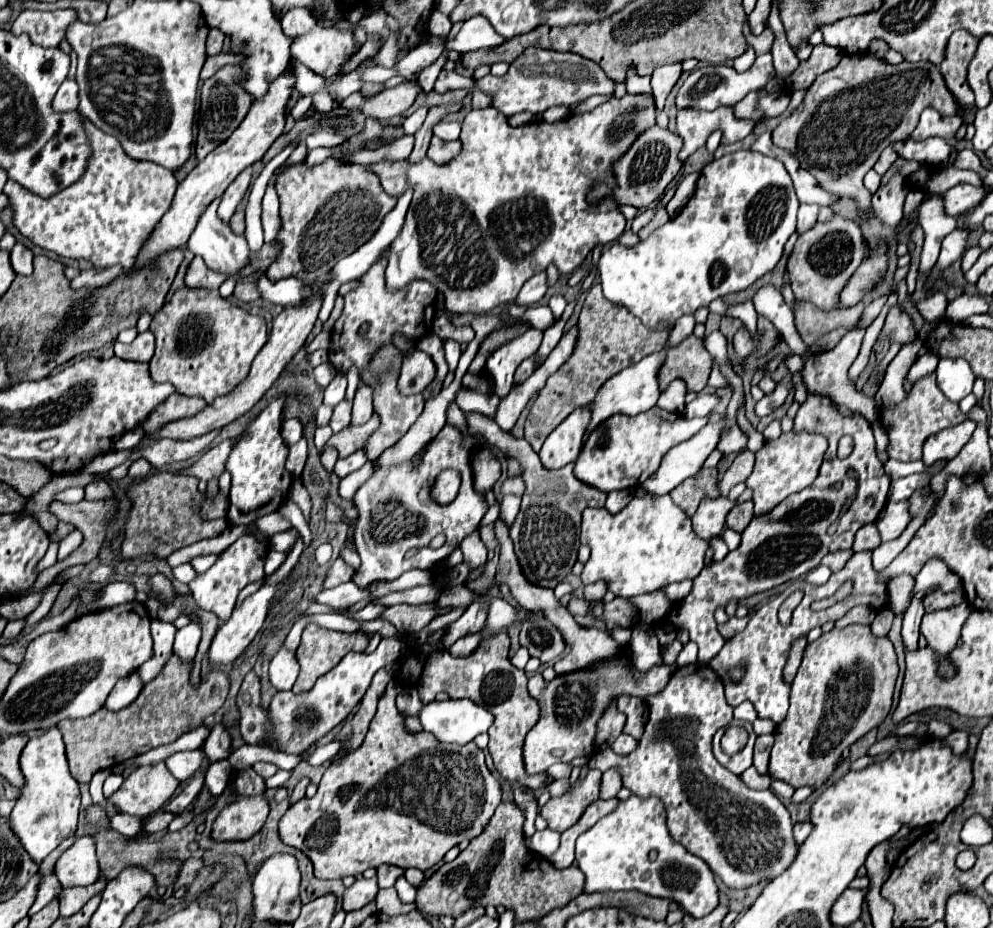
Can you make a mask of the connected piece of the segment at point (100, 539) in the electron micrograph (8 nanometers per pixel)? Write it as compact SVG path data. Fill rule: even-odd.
M112 499L106 501L80 501L76 505L66 505L52 501L50 511L66 523L72 523L84 535L84 543L64 561L58 561L54 569L60 573L74 565L88 565L100 551L100 547L108 541L104 537L104 525L110 515L116 513L116 503Z

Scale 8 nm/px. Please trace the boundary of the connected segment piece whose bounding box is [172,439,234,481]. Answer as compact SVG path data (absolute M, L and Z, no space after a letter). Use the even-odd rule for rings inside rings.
M228 439L228 441L222 441L220 445L208 449L194 465L186 467L186 469L178 469L178 471L172 471L176 475L196 475L198 479L202 481L208 481L212 477L220 477L222 471L224 471L224 461L226 461L226 455L230 453L230 447L234 445L234 439Z

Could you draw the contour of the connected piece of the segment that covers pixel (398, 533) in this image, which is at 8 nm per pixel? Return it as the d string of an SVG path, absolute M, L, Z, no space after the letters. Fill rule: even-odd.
M446 425L436 439L424 449L424 455L412 463L400 463L390 467L376 467L364 485L354 493L352 501L358 509L354 543L360 555L360 567L356 569L352 581L360 589L368 589L372 583L394 581L404 571L424 569L432 571L444 563L450 553L460 545L460 541L478 529L482 517L488 511L488 503L482 493L472 487L472 465L470 459L474 451L484 445L484 437L472 431L460 431L454 425ZM442 469L458 469L462 475L462 487L454 503L440 507L432 503L428 491ZM444 535L444 545L434 547L432 541Z

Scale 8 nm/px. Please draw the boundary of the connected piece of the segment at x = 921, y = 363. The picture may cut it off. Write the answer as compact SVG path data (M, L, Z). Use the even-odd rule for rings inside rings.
M928 353L928 355L918 357L916 363L912 365L912 369L908 371L908 379L910 379L910 383L914 383L914 379L918 379L918 377L922 377L922 375L932 373L932 371L936 369L936 365L938 365L938 355Z

